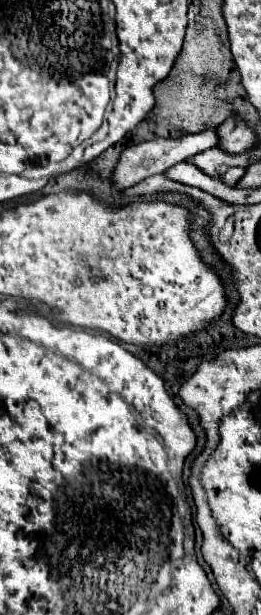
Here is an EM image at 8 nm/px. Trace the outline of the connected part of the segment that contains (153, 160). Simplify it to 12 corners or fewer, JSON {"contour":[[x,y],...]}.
{"contour":[[216,128],[128,146],[112,180],[130,188],[218,146]]}

